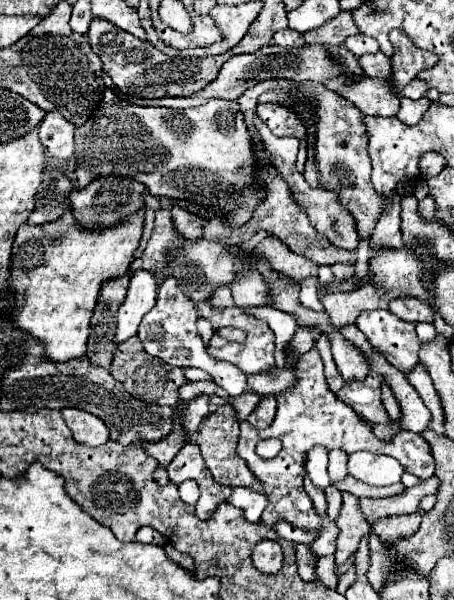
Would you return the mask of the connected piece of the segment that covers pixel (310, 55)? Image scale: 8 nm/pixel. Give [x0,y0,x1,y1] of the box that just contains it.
[131,45,343,109]

